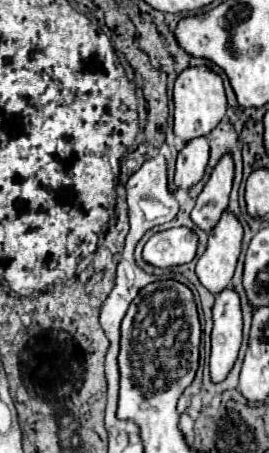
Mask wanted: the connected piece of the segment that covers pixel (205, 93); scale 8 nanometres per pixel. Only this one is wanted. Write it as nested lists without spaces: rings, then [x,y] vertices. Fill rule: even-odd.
[[[190,67],[178,75],[174,83],[174,135],[188,143],[196,137],[206,137],[226,115],[226,95],[222,77],[206,67]]]

